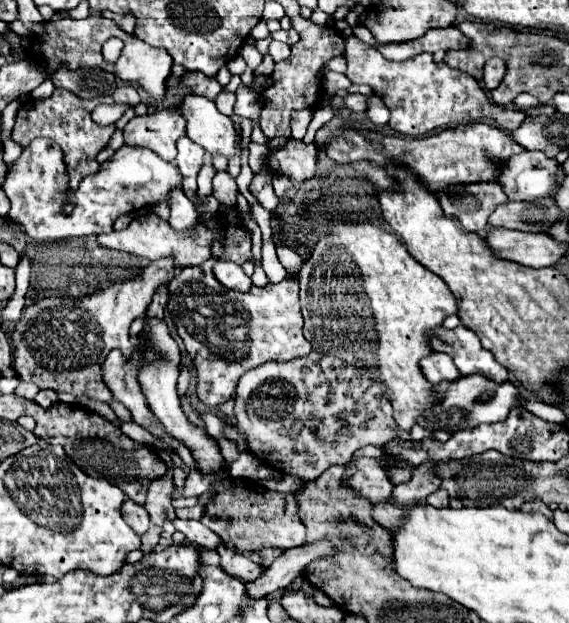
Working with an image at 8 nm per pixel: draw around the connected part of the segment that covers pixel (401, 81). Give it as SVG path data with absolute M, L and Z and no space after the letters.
M355 34L345 40L347 76L351 82L369 84L373 92L391 110L389 126L403 134L421 138L435 128L445 128L455 122L477 122L493 118L505 132L517 130L517 126L527 118L523 110L501 108L489 100L483 86L469 74L449 68L445 62L433 62L431 54L419 54L405 62L387 60L375 46L361 42Z

